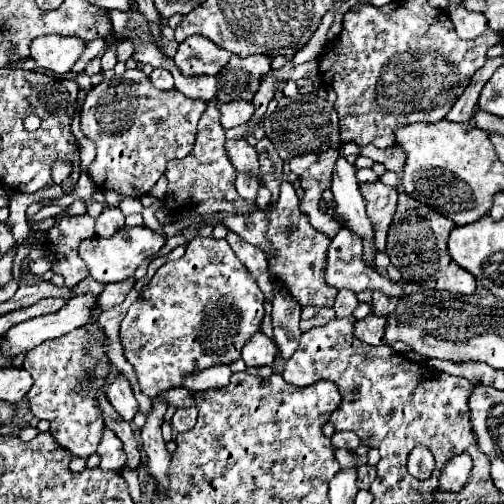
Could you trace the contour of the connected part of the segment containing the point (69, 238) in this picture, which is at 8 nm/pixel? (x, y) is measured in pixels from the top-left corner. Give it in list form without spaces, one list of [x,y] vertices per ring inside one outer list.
[[[60,216],[56,220],[56,224],[46,230],[46,248],[44,248],[44,258],[50,258],[50,250],[54,254],[54,264],[56,268],[52,268],[54,274],[60,274],[64,278],[64,284],[68,288],[74,288],[80,280],[84,280],[88,276],[88,268],[84,268],[82,258],[78,256],[78,244],[84,239],[95,236],[95,219],[90,216]]]

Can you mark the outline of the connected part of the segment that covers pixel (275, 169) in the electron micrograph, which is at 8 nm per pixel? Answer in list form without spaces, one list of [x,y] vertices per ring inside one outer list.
[[[262,138],[256,144],[256,152],[260,158],[260,170],[262,170],[262,178],[264,178],[264,186],[272,192],[272,200],[270,206],[276,204],[276,198],[280,196],[280,184],[282,184],[282,164],[284,160],[278,156],[274,144],[268,138]]]

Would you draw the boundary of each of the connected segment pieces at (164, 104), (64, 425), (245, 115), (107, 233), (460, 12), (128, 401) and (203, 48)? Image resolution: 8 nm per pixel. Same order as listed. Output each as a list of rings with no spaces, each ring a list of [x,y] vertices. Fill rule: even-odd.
[[[126,70],[122,76],[114,76],[94,86],[82,108],[80,130],[96,144],[96,158],[88,166],[88,174],[98,190],[114,190],[122,196],[142,198],[146,196],[158,178],[164,174],[168,160],[184,158],[196,142],[196,124],[206,108],[202,100],[184,98],[176,88],[164,92],[156,90],[142,70]]]
[[[94,322],[80,326],[60,338],[44,342],[44,346],[36,346],[26,354],[24,368],[34,378],[34,386],[30,388],[30,398],[28,398],[34,418],[48,420],[56,442],[72,450],[74,456],[88,458],[90,454],[94,454],[100,444],[100,434],[104,432],[104,418],[100,418],[100,406],[96,406],[96,392],[108,386],[108,374],[110,374],[110,358],[106,356],[106,336],[100,324]]]
[[[218,102],[218,108],[220,108],[220,114],[222,114],[220,122],[226,130],[246,124],[254,116],[254,110],[256,110],[252,102],[230,102],[230,104]]]
[[[104,206],[102,214],[96,218],[96,236],[110,238],[124,226],[124,214],[120,208]]]
[[[450,4],[448,10],[450,10],[448,16],[454,22],[454,28],[456,28],[458,36],[464,38],[464,40],[478,38],[488,28],[486,18],[482,14],[478,14],[478,12],[464,10],[464,6],[456,6],[456,4]]]
[[[118,374],[118,378],[112,380],[112,384],[110,384],[108,390],[106,390],[106,396],[108,396],[108,400],[112,402],[114,410],[116,410],[126,422],[132,422],[134,414],[138,412],[138,402],[136,402],[136,398],[134,398],[134,394],[132,394],[132,390],[130,390],[128,380],[126,380],[122,374]]]
[[[190,36],[188,42],[178,46],[174,56],[176,68],[188,76],[214,76],[222,70],[232,54],[228,50],[220,50],[214,42],[204,36]]]

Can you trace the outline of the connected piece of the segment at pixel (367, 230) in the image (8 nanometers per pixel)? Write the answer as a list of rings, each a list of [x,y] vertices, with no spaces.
[[[340,158],[334,168],[332,192],[336,200],[336,214],[344,220],[344,226],[352,230],[356,236],[362,238],[364,246],[364,264],[370,268],[374,266],[374,230],[372,222],[366,216],[366,204],[358,188],[356,168]]]

